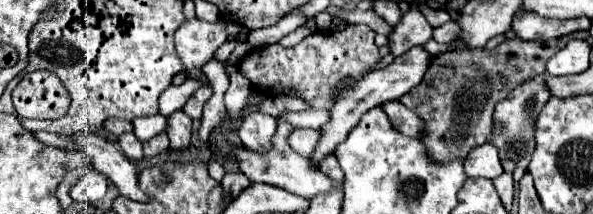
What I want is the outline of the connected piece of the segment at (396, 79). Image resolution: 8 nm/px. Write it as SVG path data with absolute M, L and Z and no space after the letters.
M415 46L407 54L395 58L395 62L391 62L389 66L385 66L381 70L375 70L375 72L369 72L365 78L361 78L361 82L357 82L357 86L345 88L343 94L333 104L333 110L329 110L331 120L319 128L321 138L319 138L319 142L317 142L315 150L313 150L313 156L309 156L309 162L313 162L313 166L319 168L319 162L323 158L335 154L335 146L341 144L347 138L349 130L353 126L357 126L359 118L367 110L371 110L373 106L379 106L383 102L389 102L389 100L399 100L403 94L407 94L411 88L415 88L421 82L425 70L429 68L429 62L431 62L431 56L421 46Z

